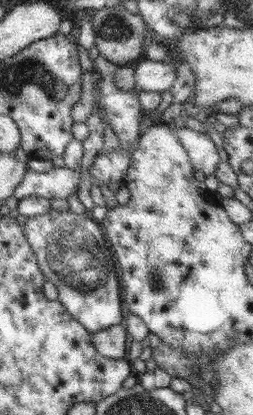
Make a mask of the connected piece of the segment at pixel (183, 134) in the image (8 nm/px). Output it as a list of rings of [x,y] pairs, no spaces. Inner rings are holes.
[[[186,126],[173,130],[188,153],[194,170],[202,171],[207,177],[215,174],[221,163],[219,150],[206,133],[198,133]]]

